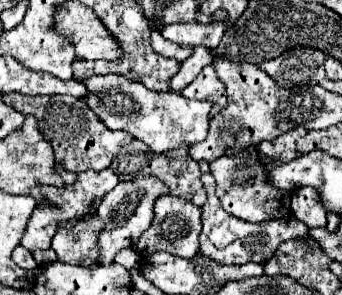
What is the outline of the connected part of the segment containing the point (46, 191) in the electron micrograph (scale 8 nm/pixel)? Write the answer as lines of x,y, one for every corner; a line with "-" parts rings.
103,169
101,173
97,173
97,171
79,173
73,185
65,185
65,187
41,187
43,199
35,207
35,211
33,211
29,223
27,223
25,235
21,239
21,245
25,249
29,249
29,251
49,249
51,247
51,239
53,239
53,235
59,229
59,223
71,221
71,219
83,219
83,217
93,215
97,211
97,205
101,203
103,195
109,193
117,183
119,183
117,175
113,171
109,171
109,169

